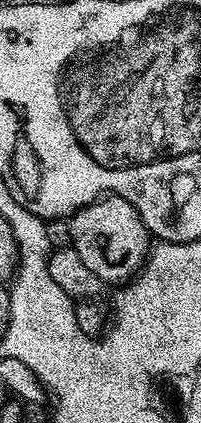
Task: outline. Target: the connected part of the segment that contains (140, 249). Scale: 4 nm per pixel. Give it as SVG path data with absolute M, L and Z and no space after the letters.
M113 195L99 196L98 200L90 205L85 205L83 209L78 209L69 218L70 241L69 244L80 255L80 260L92 275L96 275L107 286L121 286L129 282L137 274L138 270L146 263L146 258L152 248L152 234L146 225L142 222L142 216L128 203L128 199L116 197Z

